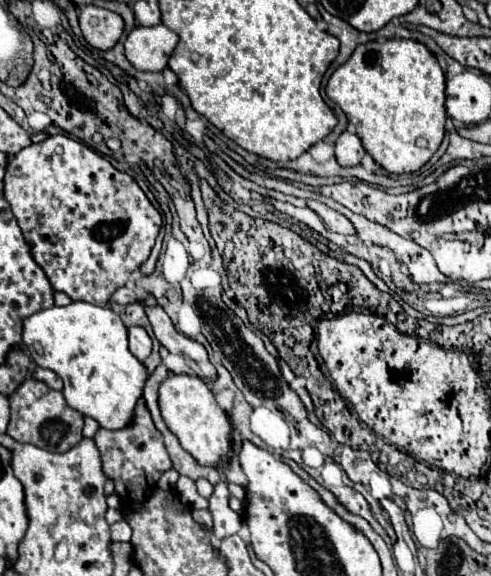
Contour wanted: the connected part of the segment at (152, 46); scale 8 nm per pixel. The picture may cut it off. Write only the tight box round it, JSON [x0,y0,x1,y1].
[125,24,179,72]

